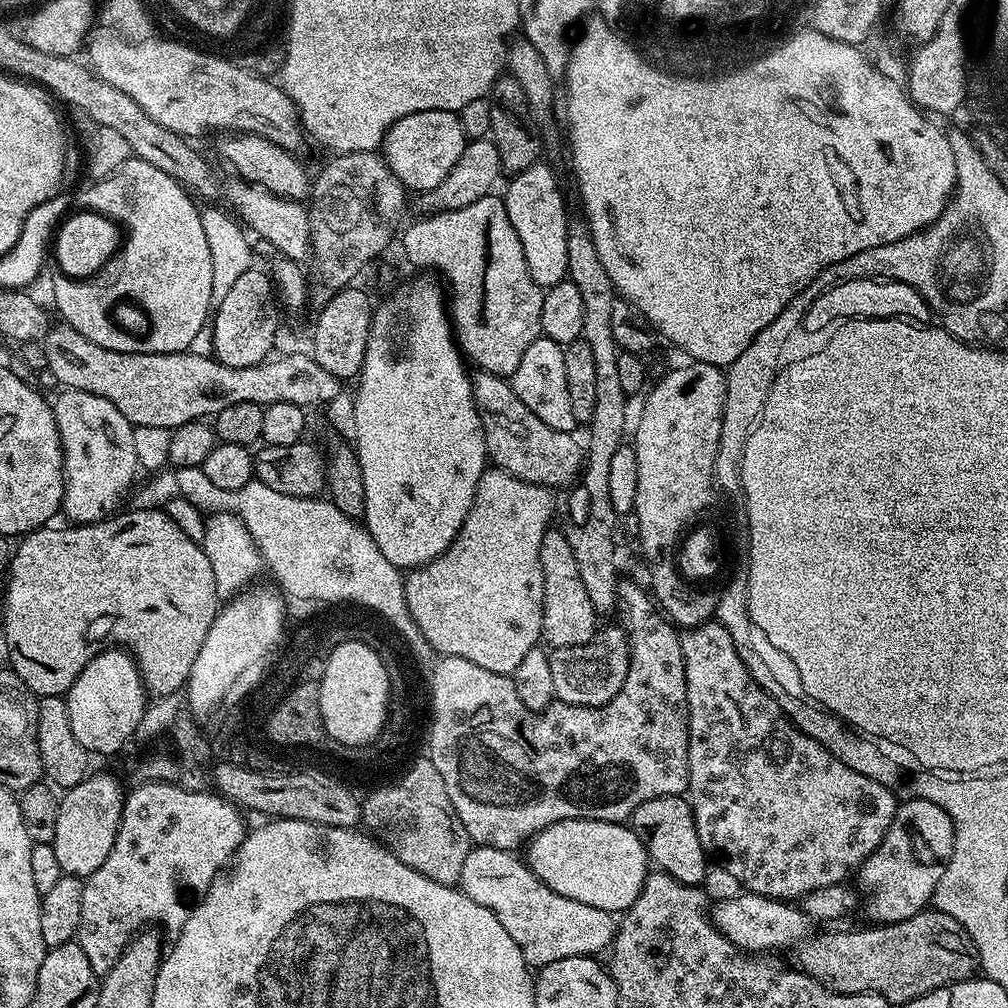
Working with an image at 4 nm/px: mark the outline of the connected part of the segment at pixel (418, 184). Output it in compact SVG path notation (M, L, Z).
M422 110L418 114L406 114L390 126L384 135L382 155L388 169L404 183L405 189L416 191L416 194L429 192L442 178L454 170L458 158L462 158L466 137L462 122L455 112L446 110Z

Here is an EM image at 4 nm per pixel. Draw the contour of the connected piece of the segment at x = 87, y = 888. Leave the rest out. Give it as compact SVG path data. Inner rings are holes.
M176 782L141 783L125 795L118 834L114 846L110 846L110 854L106 854L106 862L84 880L82 918L76 940L96 974L110 971L132 937L145 926L155 925L152 924L155 920L161 924L161 929L169 928L172 934L179 933L186 926L190 909L208 891L223 869L220 867L229 863L246 835L241 809L215 791L192 791L187 786L179 788Z

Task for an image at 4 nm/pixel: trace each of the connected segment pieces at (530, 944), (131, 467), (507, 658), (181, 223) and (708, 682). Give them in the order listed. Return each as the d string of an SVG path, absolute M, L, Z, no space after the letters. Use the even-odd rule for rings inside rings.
M474 846L462 865L460 891L496 915L506 934L518 942L526 962L533 969L558 962L558 958L596 956L603 948L605 951L616 937L617 917L606 910L598 910L598 906L562 898L562 894L550 890L550 886L543 884L516 855L515 851Z
M64 388L61 396L54 400L52 413L56 416L56 425L60 435L60 445L64 451L64 503L63 515L68 515L73 525L96 524L121 507L120 495L132 484L138 473L136 455L134 454L134 425L128 421L106 398L82 390Z
M495 466L485 467L482 478L478 478L478 486L474 494L474 502L470 506L470 514L466 514L466 522L462 530L454 538L452 545L438 558L420 568L413 568L404 576L404 597L408 612L414 618L418 630L432 647L433 653L440 656L457 656L466 658L466 662L474 662L474 666L482 666L482 670L490 670L494 674L508 676L515 672L522 663L522 658L530 654L530 650L541 643L544 631L542 618L544 617L544 575L542 574L542 538L550 531L548 524L552 520L552 511L556 508L553 489L544 488L540 484L531 484L522 478L514 478L514 474L503 472Z
M135 158L122 162L114 174L92 180L89 185L80 192L79 207L98 212L116 224L128 227L128 234L126 230L116 254L95 275L87 279L72 279L56 274L52 280L52 296L60 311L59 319L78 330L82 338L106 346L106 350L158 354L189 351L194 338L205 331L214 302L210 246L202 230L201 209L196 208L197 201L183 184L166 174L166 170L158 170L158 166L150 166L150 162ZM128 296L144 300L144 308L148 308L152 320L156 320L156 332L152 332L148 340L141 342L131 334L120 336L120 332L108 324L108 311L114 302Z
M719 622L700 624L680 632L680 640L692 640L692 636L700 636L696 640L696 648L688 644L682 648L684 659L684 673L686 674L686 702L688 703L688 790L686 799L692 807L694 822L698 826L698 838L702 842L704 851L713 861L716 860L737 880L743 891L753 892L759 896L769 896L772 900L799 901L809 896L814 890L822 890L835 884L844 884L847 876L855 873L878 850L886 830L894 822L894 814L898 807L898 797L892 789L874 782L866 774L858 774L858 770L850 770L846 762L838 762L826 746L819 744L814 738L807 736L802 730L792 725L792 720L774 699L750 674L748 667L742 662L738 650L734 646L734 638L730 638L730 630Z

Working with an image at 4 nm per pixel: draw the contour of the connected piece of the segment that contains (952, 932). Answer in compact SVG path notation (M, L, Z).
M931 906L897 924L876 924L872 928L856 928L853 932L824 932L813 934L791 949L795 967L827 986L831 992L862 994L873 992L894 1006L903 1006L914 998L922 998L947 984L961 984L980 972L978 950L962 922L954 922L950 914L942 914Z

